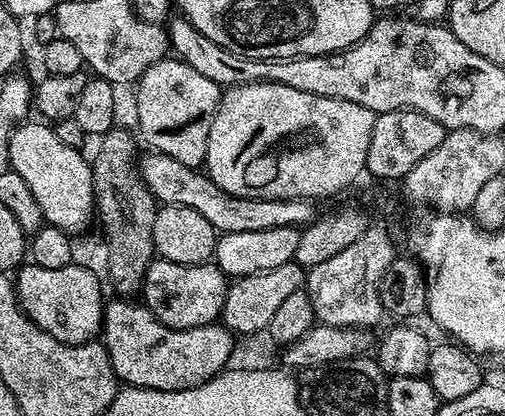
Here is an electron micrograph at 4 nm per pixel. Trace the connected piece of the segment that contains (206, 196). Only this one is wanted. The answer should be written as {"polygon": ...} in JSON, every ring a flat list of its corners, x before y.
{"polygon":[[149,151,140,158,141,178,145,181,153,200,161,205,182,205,191,207,203,215,217,228,218,234,238,233,239,231,259,231,289,227,294,223,309,223,315,214,308,200,300,201,256,201,250,197,232,197,223,191,209,176,197,169,188,169,179,159,171,159,156,151]]}

